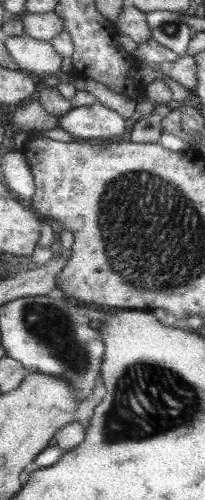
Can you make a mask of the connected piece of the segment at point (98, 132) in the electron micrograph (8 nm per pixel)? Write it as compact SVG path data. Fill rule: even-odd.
M96 100L90 106L70 109L57 118L56 124L75 139L119 140L125 121Z

